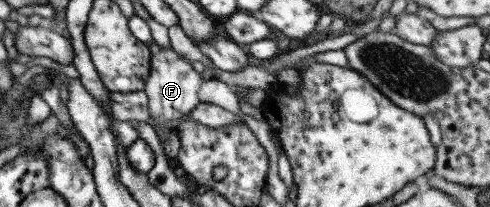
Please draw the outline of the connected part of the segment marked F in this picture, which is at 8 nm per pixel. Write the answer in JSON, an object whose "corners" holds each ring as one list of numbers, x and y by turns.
{"corners":[[155,42,146,44,150,51,150,72,144,84,144,92,147,96,147,108,149,115,154,120,154,133,160,141,160,136,176,132,170,124,178,120,183,114,187,114,198,103,198,87,202,84,202,75,194,70,193,64,183,56,177,54,172,48,160,48]]}

